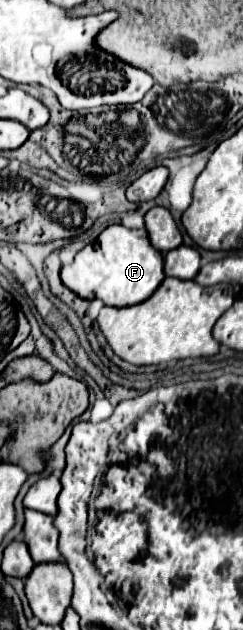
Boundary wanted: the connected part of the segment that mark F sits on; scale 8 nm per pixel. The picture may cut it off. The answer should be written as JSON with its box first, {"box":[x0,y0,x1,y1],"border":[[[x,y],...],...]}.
{"box":[61,224,163,306],"border":[[[121,224],[107,226],[99,238],[77,252],[75,262],[61,268],[61,280],[85,300],[99,298],[105,306],[133,306],[147,300],[163,282],[163,254],[155,250],[145,230],[131,230]]]}

